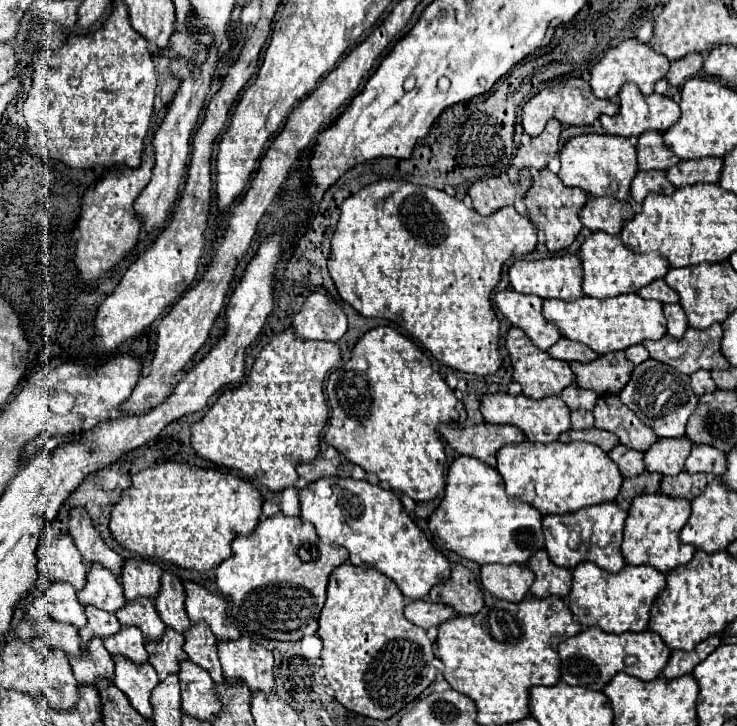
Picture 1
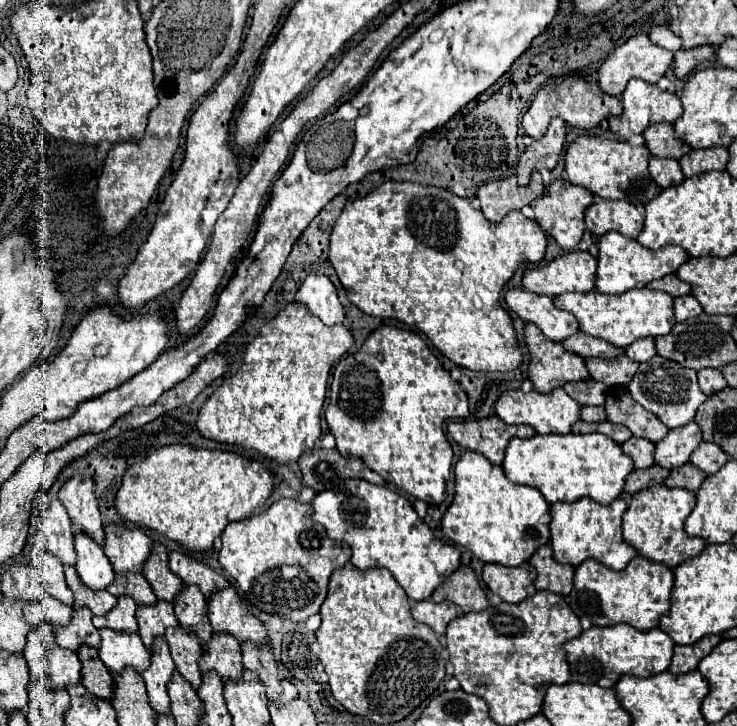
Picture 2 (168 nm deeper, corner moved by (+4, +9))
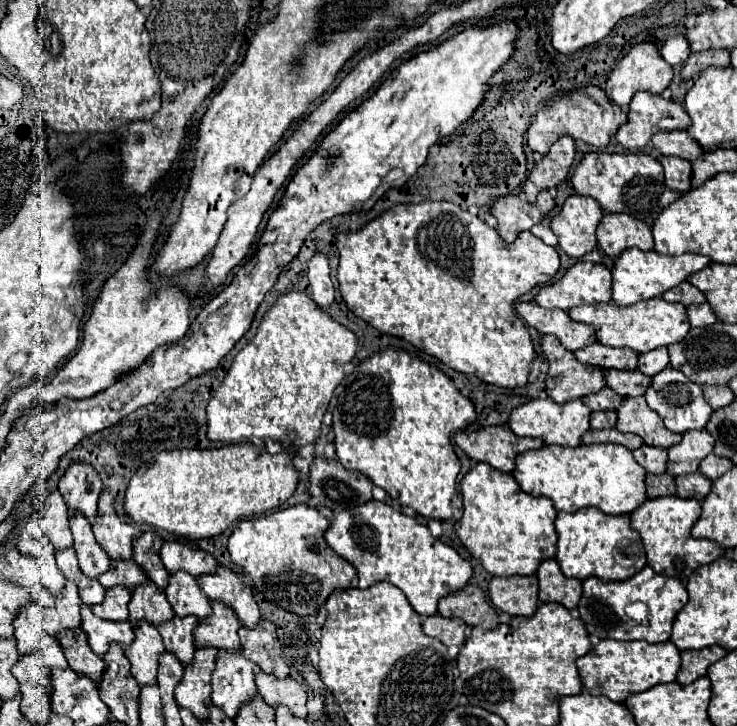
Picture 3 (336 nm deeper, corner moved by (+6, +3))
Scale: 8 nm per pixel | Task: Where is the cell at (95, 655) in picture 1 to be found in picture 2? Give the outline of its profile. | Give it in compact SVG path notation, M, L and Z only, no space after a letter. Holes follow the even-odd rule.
M75 610L71 624L67 628L55 628L55 642L61 648L69 648L73 652L77 652L83 644L99 650L99 630L91 624L91 618L91 610Z

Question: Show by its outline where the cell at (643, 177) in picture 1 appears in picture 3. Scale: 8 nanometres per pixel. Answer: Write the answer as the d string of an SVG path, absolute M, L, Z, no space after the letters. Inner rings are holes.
M663 156L659 162L665 168L665 184L669 188L681 192L691 188L691 162L675 156Z

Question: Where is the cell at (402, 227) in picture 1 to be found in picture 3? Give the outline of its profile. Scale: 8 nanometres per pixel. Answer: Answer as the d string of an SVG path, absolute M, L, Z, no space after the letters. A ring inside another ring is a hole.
M419 202L399 204L359 232L339 234L337 248L341 254L337 270L341 296L355 316L379 332L413 344L417 350L439 358L457 372L475 374L479 380L501 388L525 386L541 374L545 358L537 356L531 336L521 326L513 304L535 286L549 284L559 272L561 262L557 250L531 232L521 232L513 244L507 244L497 230L457 204Z

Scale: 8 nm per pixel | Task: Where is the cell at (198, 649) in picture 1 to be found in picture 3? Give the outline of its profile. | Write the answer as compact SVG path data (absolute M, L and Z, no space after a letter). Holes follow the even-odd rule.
M175 572L169 576L169 584L165 588L167 600L175 612L175 616L195 614L197 618L205 618L211 612L209 600L201 592L197 580L189 576L189 572Z

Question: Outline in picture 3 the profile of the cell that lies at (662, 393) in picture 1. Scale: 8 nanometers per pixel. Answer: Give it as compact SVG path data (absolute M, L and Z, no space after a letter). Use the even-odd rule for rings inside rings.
M665 368L657 376L653 376L653 384L645 392L645 400L649 408L661 416L661 420L665 422L665 428L679 434L693 428L705 428L705 424L709 422L709 416L713 414L713 408L703 398L701 386L691 382L683 372L675 368Z

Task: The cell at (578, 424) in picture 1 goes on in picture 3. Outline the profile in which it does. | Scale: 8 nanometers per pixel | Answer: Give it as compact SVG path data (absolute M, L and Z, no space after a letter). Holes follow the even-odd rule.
M607 410L607 412L593 412L591 414L591 428L603 430L603 428L615 428L617 422L617 414Z

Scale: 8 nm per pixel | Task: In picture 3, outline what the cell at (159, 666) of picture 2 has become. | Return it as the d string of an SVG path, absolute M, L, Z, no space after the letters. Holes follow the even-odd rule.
M135 624L135 642L125 648L125 656L131 662L131 674L139 684L157 684L155 674L159 668L159 656L165 650L161 634L151 624Z

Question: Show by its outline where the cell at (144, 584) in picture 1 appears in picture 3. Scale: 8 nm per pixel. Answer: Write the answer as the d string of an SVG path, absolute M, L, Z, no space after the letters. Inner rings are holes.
M103 490L99 496L99 510L93 522L93 534L97 542L105 548L109 558L131 560L133 540L139 534L139 528L135 524L123 522L117 516L113 508L113 496Z

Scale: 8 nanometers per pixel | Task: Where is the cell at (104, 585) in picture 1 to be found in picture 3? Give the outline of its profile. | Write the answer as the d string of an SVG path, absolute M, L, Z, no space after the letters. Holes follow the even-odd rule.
M73 512L71 516L71 532L75 538L75 552L79 558L79 566L85 576L97 578L99 574L109 570L109 556L105 556L105 550L97 544L91 524L81 516L79 512Z

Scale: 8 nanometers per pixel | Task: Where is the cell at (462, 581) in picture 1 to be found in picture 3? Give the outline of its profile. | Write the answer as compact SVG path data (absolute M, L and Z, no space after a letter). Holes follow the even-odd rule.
M473 584L441 598L439 614L443 618L461 618L467 626L483 626L485 630L493 630L499 626L497 610L491 608L485 592Z

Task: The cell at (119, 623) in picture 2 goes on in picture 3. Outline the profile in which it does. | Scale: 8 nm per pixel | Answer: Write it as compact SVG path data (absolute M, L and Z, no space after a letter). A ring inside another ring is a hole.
M109 588L105 594L105 600L101 604L95 604L91 610L95 616L103 620L123 622L129 618L127 604L131 600L131 592L127 588Z

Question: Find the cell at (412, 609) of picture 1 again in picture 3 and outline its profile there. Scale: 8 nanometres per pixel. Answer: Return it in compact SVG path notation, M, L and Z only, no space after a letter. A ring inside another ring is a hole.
M439 614L423 618L423 632L441 640L445 646L461 646L467 638L467 624L459 618L443 618Z

